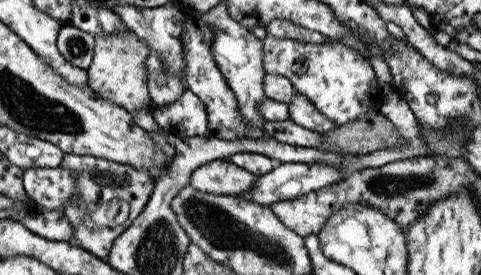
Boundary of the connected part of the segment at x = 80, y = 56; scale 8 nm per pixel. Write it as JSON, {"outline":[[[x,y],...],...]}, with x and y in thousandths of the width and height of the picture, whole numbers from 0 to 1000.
{"outline":[[[135,84],[121,116],[116,171],[139,225],[181,255],[195,207],[198,131]]]}

